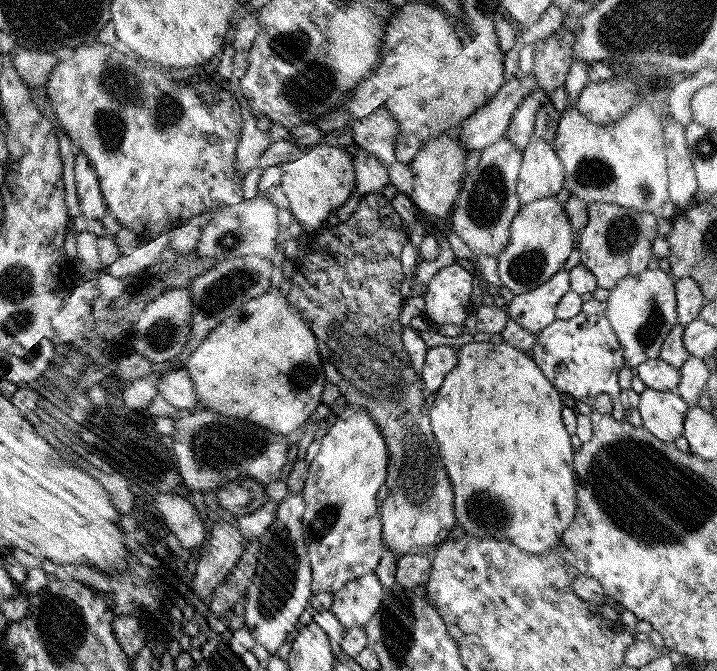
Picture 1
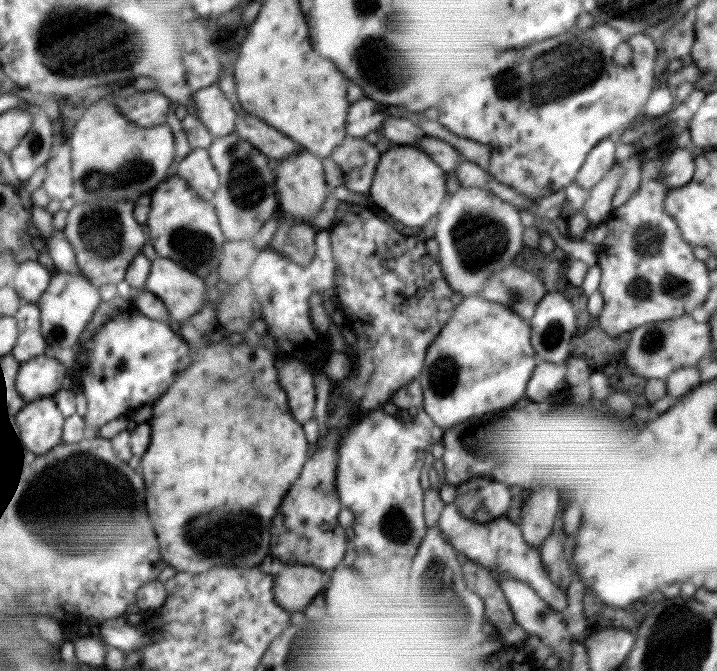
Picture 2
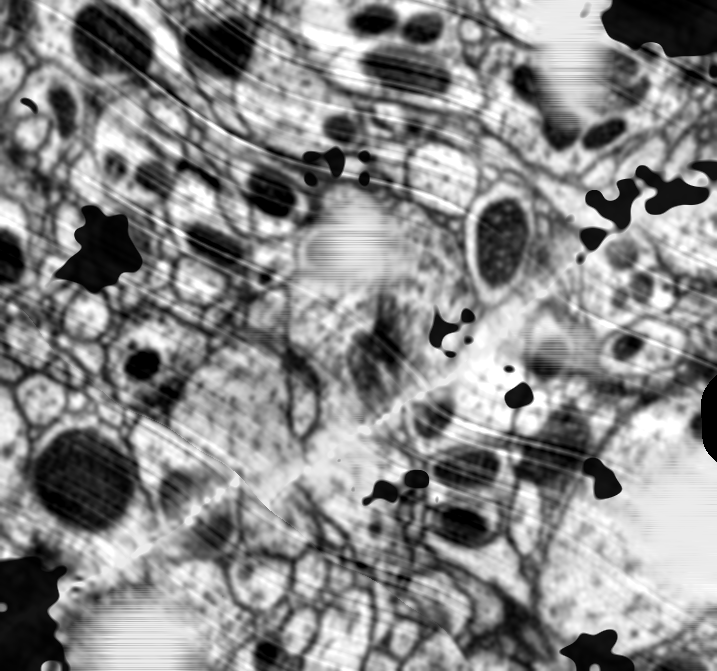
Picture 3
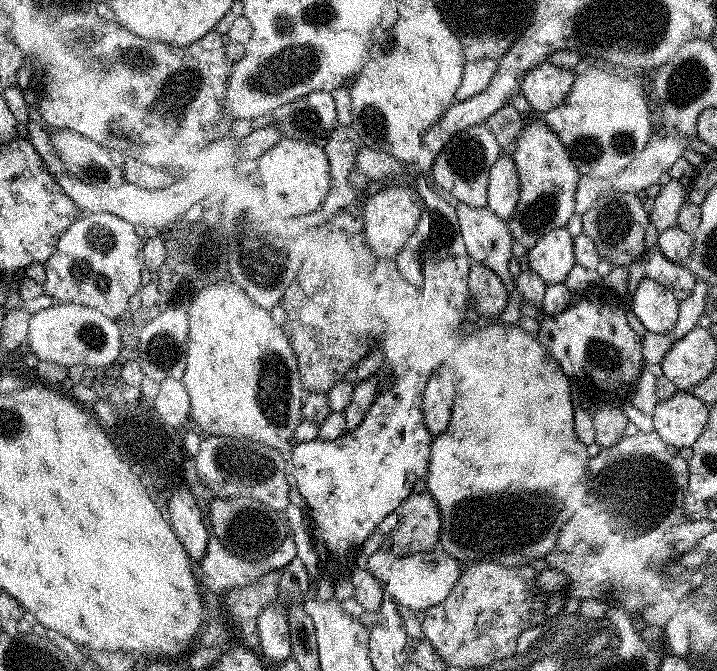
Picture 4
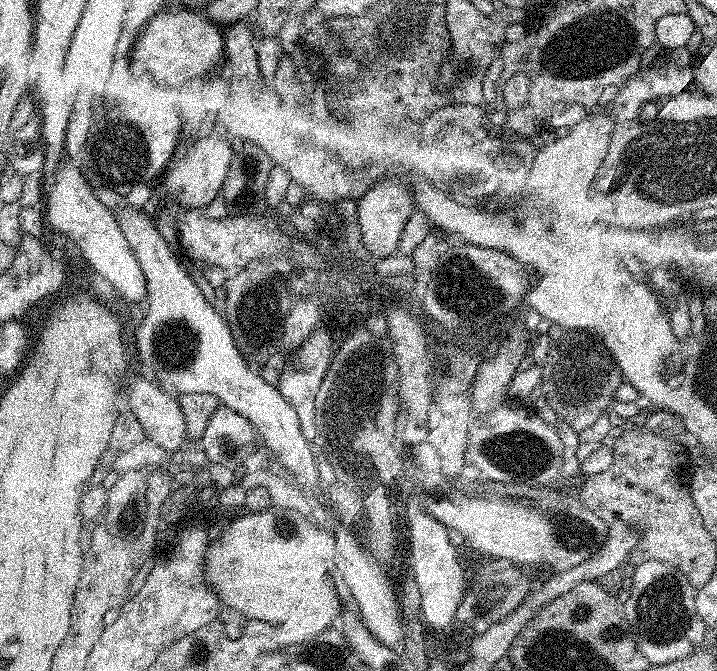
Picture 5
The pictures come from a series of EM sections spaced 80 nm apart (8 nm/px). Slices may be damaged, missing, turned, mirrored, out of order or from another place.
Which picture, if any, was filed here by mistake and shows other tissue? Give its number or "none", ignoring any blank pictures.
5

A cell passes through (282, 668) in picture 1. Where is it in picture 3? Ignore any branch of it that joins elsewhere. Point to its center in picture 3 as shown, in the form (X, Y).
(404, 634)

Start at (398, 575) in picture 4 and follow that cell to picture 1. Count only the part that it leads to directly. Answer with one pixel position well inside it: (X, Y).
(412, 572)

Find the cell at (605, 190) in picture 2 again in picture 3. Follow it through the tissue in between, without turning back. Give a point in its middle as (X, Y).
(643, 160)

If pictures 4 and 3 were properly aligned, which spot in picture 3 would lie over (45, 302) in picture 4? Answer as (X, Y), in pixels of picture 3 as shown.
(671, 315)

